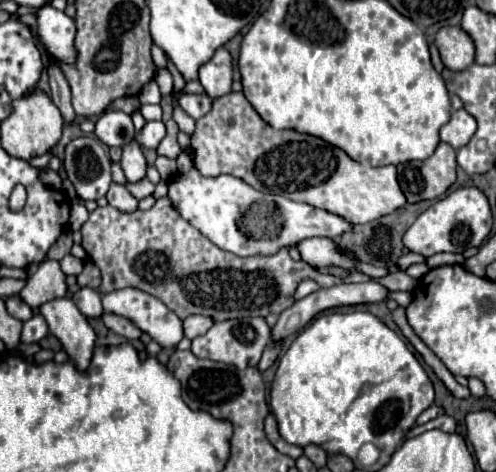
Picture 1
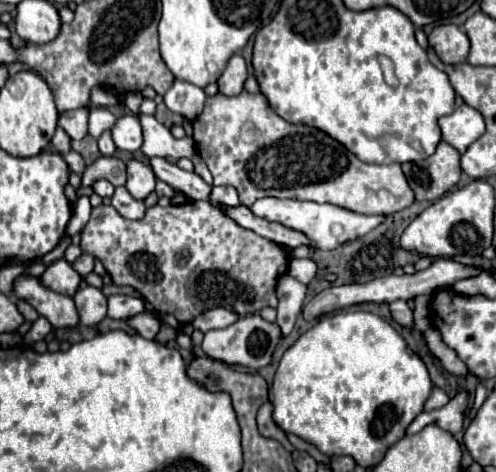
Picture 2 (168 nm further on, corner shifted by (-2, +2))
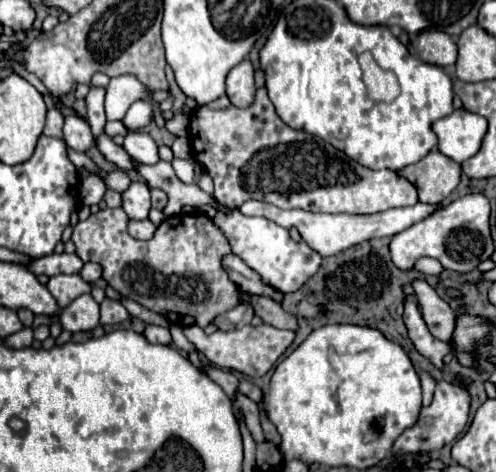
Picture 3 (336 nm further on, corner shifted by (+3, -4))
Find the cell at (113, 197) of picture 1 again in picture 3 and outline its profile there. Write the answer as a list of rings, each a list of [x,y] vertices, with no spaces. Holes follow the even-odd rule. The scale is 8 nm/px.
[[[129,220],[129,234],[137,240],[151,240],[153,234],[155,234],[155,226],[151,220],[141,220],[141,222],[135,222],[135,220]]]

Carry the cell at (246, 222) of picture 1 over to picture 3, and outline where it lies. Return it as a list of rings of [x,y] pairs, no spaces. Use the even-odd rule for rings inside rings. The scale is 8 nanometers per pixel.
[[[249,200],[239,210],[245,216],[263,216],[267,220],[273,220],[275,224],[279,224],[283,228],[295,226],[299,230],[301,238],[313,250],[321,252],[321,256],[335,256],[337,252],[343,252],[345,248],[351,248],[353,244],[361,244],[363,240],[383,238],[383,236],[393,236],[397,232],[403,232],[409,226],[413,226],[413,224],[425,220],[427,216],[431,216],[437,208],[439,208],[439,204],[417,202],[417,204],[405,206],[405,208],[391,208],[391,210],[369,214],[369,216],[355,216],[355,214],[313,214],[313,212],[301,212],[301,210],[281,210],[281,208],[277,208],[273,204],[267,204],[267,202]]]

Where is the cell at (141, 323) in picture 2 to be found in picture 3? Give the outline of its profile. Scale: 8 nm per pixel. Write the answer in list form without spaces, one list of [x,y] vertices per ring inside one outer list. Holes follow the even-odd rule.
[[[147,326],[145,336],[151,344],[171,344],[171,334],[167,328],[161,326]]]

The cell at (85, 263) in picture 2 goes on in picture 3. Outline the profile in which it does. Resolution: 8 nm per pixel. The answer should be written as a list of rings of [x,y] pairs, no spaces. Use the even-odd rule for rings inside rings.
[[[87,262],[79,274],[81,274],[81,278],[83,278],[85,282],[91,282],[91,284],[93,284],[93,282],[97,282],[97,280],[101,278],[103,268],[101,268],[99,264],[95,264],[95,262]]]

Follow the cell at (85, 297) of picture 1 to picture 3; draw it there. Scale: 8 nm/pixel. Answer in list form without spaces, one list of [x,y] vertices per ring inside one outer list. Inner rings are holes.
[[[91,294],[79,296],[61,310],[61,326],[69,332],[85,332],[93,330],[99,324],[99,304],[91,298]]]

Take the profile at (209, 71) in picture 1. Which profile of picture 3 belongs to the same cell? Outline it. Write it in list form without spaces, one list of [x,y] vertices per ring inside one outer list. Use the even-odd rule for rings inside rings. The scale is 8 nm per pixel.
[[[243,60],[237,64],[227,76],[227,96],[233,106],[247,108],[255,100],[255,80],[253,80],[253,64],[251,60]]]

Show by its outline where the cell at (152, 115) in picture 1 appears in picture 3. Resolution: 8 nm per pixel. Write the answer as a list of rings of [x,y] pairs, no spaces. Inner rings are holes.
[[[135,102],[131,104],[131,108],[127,110],[125,118],[123,118],[123,124],[131,130],[131,132],[137,132],[141,128],[145,128],[147,124],[151,124],[153,120],[153,112],[151,112],[151,104],[149,102]]]

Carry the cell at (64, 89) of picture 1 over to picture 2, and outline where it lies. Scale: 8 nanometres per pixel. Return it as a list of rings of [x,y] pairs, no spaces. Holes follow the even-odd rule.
[[[88,108],[62,112],[60,118],[58,118],[58,126],[64,128],[64,132],[66,132],[70,138],[82,140],[82,138],[88,134]]]

